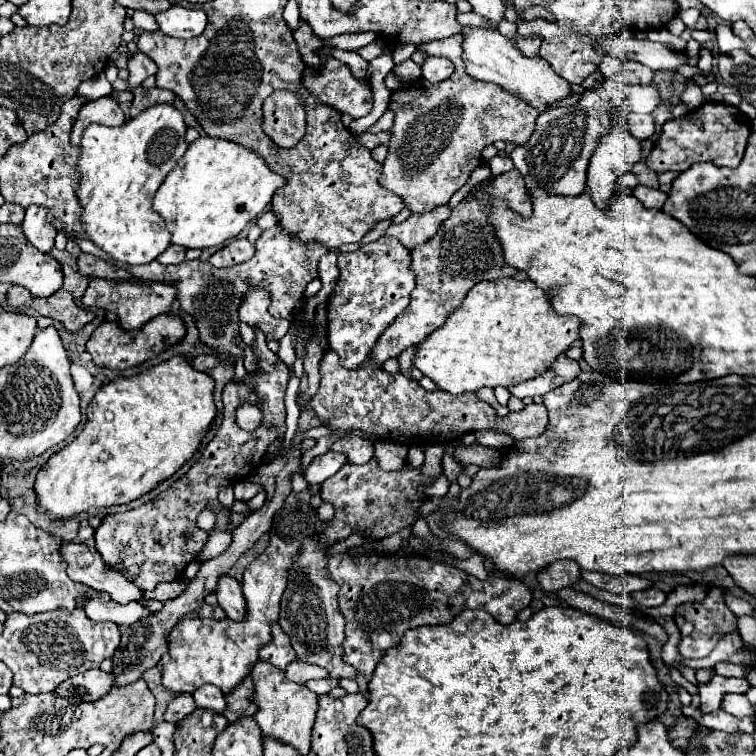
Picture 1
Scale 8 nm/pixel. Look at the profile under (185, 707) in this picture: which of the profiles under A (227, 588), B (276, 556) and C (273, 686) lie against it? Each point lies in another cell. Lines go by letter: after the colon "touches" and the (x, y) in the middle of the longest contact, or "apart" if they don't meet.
A: apart
B: touches (183, 693)
C: apart

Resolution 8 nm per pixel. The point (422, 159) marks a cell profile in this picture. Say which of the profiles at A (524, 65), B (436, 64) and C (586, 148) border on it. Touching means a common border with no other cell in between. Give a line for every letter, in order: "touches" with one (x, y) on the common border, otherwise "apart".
A: touches (491, 81)
B: touches (446, 78)
C: touches (532, 131)

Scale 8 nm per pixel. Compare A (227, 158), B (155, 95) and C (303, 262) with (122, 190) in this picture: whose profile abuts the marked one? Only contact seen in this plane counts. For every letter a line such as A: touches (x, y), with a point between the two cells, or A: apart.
A: touches (157, 190)
B: touches (152, 106)
C: touches (141, 263)

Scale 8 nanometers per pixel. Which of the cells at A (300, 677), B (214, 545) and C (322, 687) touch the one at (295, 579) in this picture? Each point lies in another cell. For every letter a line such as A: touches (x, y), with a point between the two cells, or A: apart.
A: touches (312, 665)
B: apart
C: touches (331, 677)

